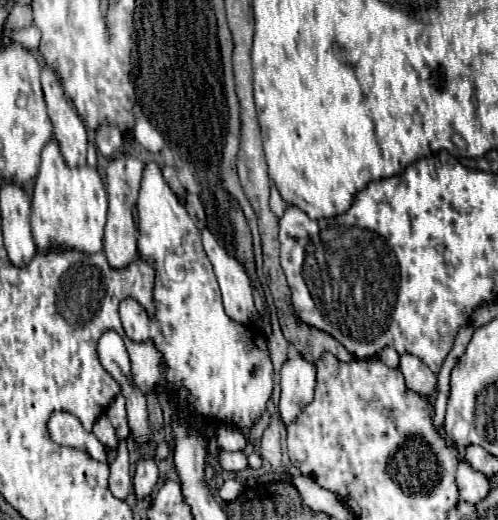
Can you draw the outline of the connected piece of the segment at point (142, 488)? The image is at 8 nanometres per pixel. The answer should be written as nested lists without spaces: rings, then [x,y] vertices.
[[[140,459],[138,467],[136,467],[136,475],[134,475],[136,499],[138,501],[146,499],[152,493],[156,481],[158,481],[158,467],[156,467],[154,459]]]

